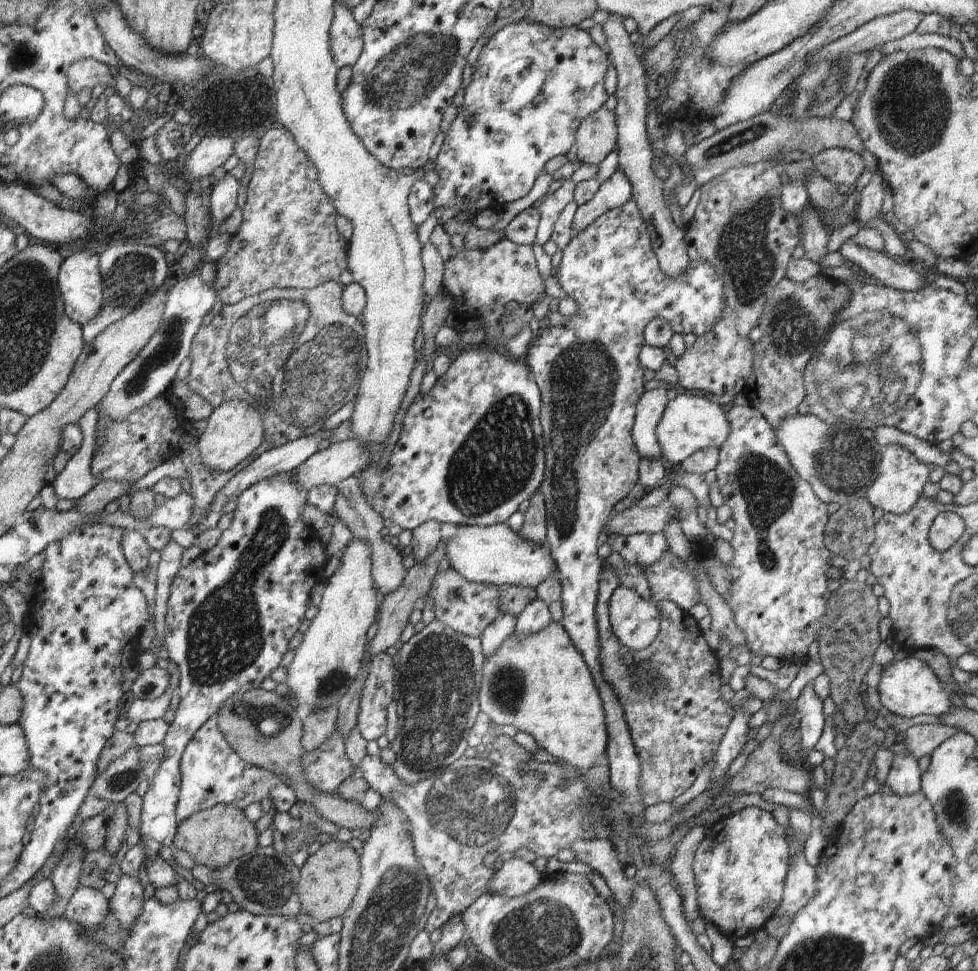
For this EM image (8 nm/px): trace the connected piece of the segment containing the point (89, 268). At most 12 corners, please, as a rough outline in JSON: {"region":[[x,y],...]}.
{"region":[[99,255],[66,258],[58,283],[66,316],[82,326],[102,308]]}

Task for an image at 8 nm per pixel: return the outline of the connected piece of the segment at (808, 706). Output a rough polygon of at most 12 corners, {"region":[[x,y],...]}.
{"region":[[812,684],[795,704],[800,748],[806,758],[826,726],[823,702]]}

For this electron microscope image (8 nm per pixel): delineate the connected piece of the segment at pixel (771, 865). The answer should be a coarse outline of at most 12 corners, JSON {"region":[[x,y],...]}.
{"region":[[762,808],[707,826],[701,918],[730,940],[782,902],[787,834]]}

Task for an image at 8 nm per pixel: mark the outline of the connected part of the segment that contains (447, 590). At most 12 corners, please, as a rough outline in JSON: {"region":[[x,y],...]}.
{"region":[[450,567],[425,596],[446,628],[480,639],[500,589]]}

